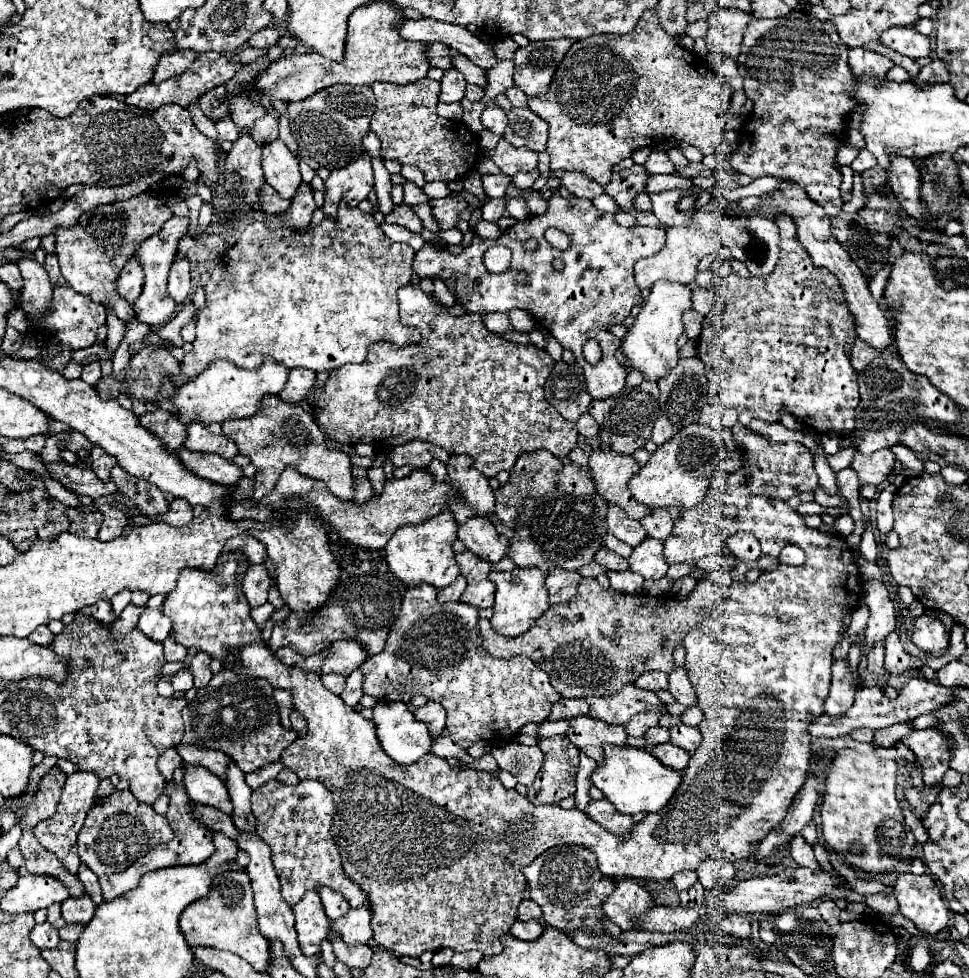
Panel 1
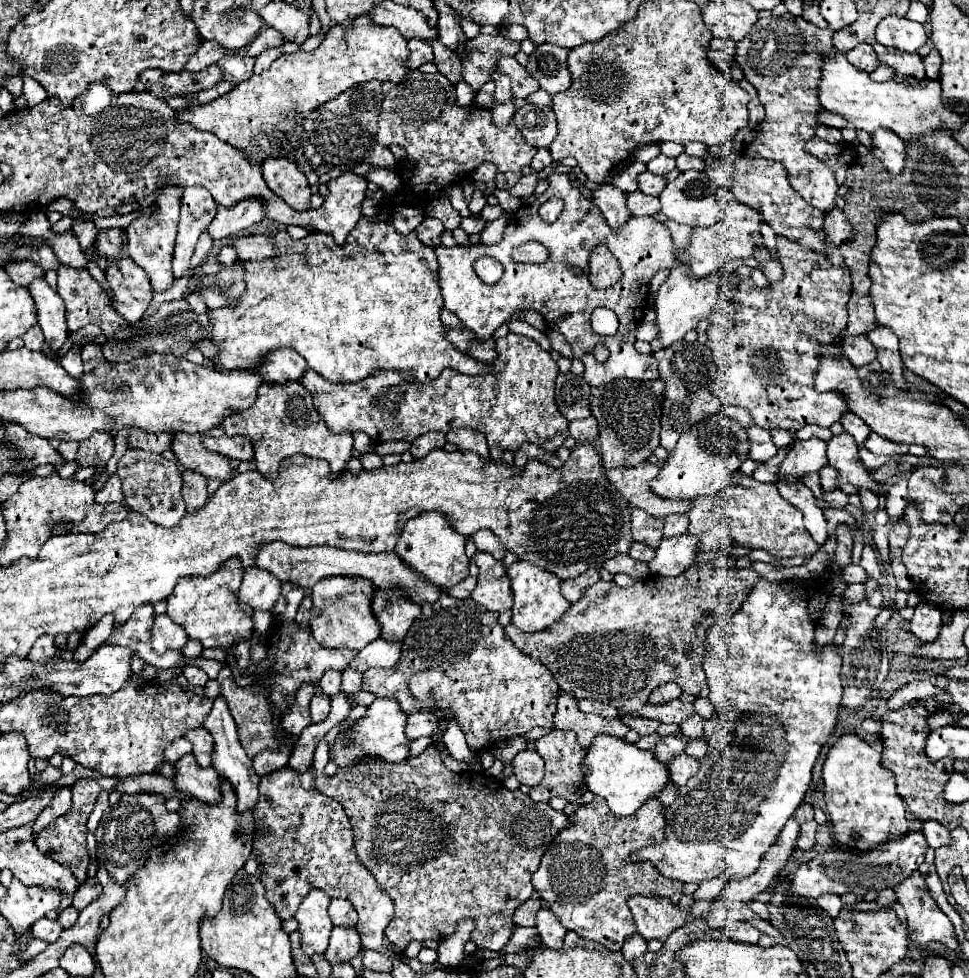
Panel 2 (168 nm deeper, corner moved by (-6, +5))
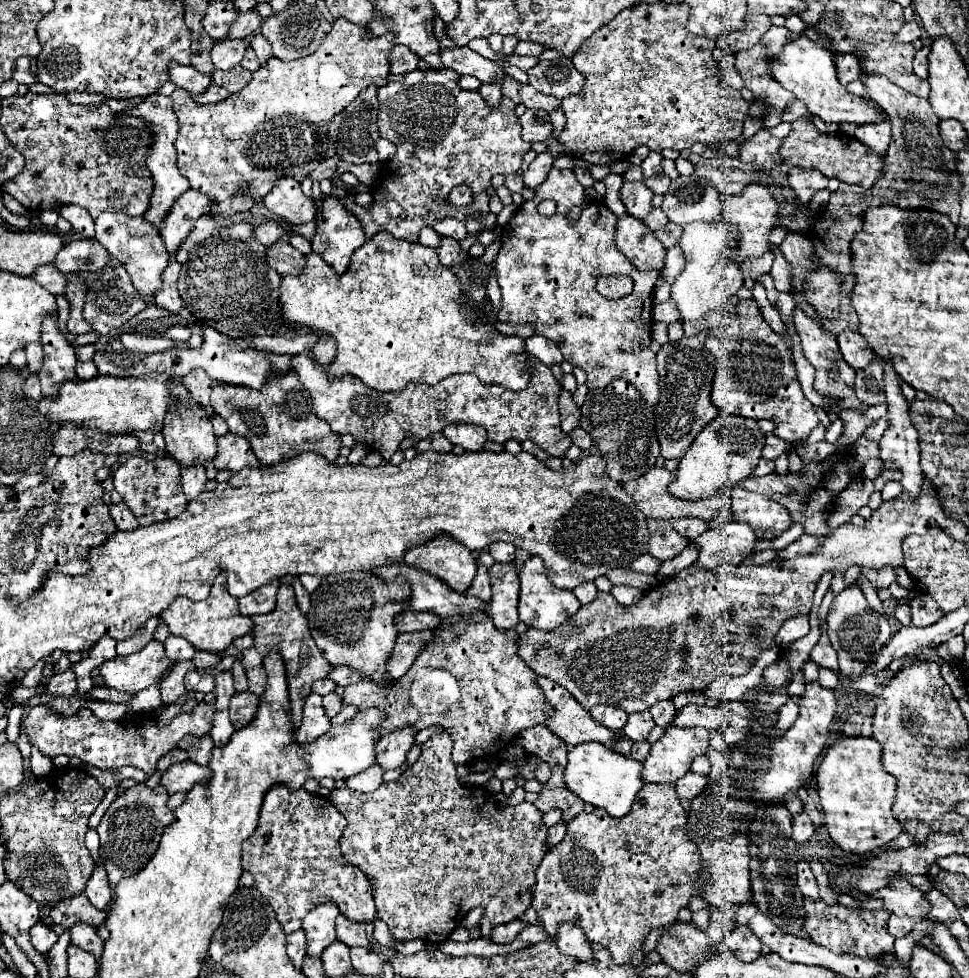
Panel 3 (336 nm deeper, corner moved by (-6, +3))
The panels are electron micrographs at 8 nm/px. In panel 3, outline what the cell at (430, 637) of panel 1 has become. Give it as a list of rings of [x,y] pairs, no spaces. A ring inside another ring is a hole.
[[[483,613],[453,615],[433,629],[433,641],[417,655],[409,673],[395,683],[377,685],[361,679],[345,687],[343,703],[353,703],[359,709],[379,707],[387,713],[381,729],[389,733],[401,725],[415,725],[419,731],[431,725],[441,725],[453,739],[453,761],[469,763],[481,757],[493,757],[521,731],[545,723],[553,717],[553,707],[545,701],[545,693],[535,683],[535,673],[517,655],[519,635],[513,629],[499,631]],[[437,633],[457,633],[451,641],[439,641]],[[439,667],[439,669],[433,669]],[[421,669],[413,681],[411,673]]]

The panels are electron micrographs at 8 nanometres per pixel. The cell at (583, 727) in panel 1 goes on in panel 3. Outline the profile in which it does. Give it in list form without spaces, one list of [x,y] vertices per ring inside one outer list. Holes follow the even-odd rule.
[[[537,677],[535,681],[545,691],[549,705],[553,705],[557,711],[557,715],[547,719],[545,725],[553,733],[557,733],[567,745],[581,745],[587,741],[611,745],[615,741],[615,731],[605,725],[595,723],[589,711],[577,699],[573,699],[561,685],[545,677]]]

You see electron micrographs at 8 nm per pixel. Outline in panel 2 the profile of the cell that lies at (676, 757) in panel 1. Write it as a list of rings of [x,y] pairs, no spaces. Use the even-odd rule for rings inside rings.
[[[685,753],[685,755],[679,755],[677,759],[673,759],[673,763],[669,765],[669,779],[673,785],[683,787],[697,771],[699,771],[699,761]]]

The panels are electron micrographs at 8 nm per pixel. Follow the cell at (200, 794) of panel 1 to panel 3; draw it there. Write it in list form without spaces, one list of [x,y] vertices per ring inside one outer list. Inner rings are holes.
[[[181,761],[181,763],[173,763],[161,777],[161,785],[167,789],[169,795],[183,791],[187,793],[193,785],[201,783],[207,785],[207,781],[211,779],[211,769],[209,767],[201,767],[193,761]]]

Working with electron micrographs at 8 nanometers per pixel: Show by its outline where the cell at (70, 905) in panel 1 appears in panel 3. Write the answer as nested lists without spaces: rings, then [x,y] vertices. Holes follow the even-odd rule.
[[[103,865],[95,867],[95,871],[93,871],[93,875],[91,875],[89,883],[87,883],[85,895],[91,901],[91,905],[95,905],[97,909],[105,909],[105,905],[109,903],[111,889],[109,889],[107,873],[105,873],[105,867]]]

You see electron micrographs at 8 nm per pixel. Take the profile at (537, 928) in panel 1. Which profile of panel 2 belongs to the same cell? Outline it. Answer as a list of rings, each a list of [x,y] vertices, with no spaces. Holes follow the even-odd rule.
[[[541,907],[537,915],[537,931],[541,935],[541,943],[549,949],[563,947],[563,939],[567,935],[567,929],[559,923],[555,913],[549,907]]]

